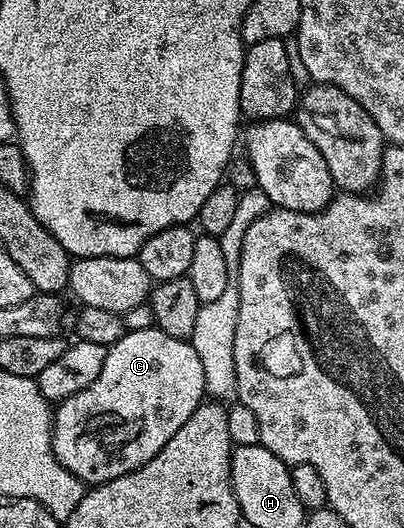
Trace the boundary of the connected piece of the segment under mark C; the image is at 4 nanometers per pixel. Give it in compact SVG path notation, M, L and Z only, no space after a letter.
M127 330L122 338L107 349L104 368L86 389L57 403L54 415L54 455L83 484L96 487L102 482L116 480L133 470L139 470L148 460L176 436L184 420L196 412L204 400L204 368L200 356L187 339L168 336L163 330Z

